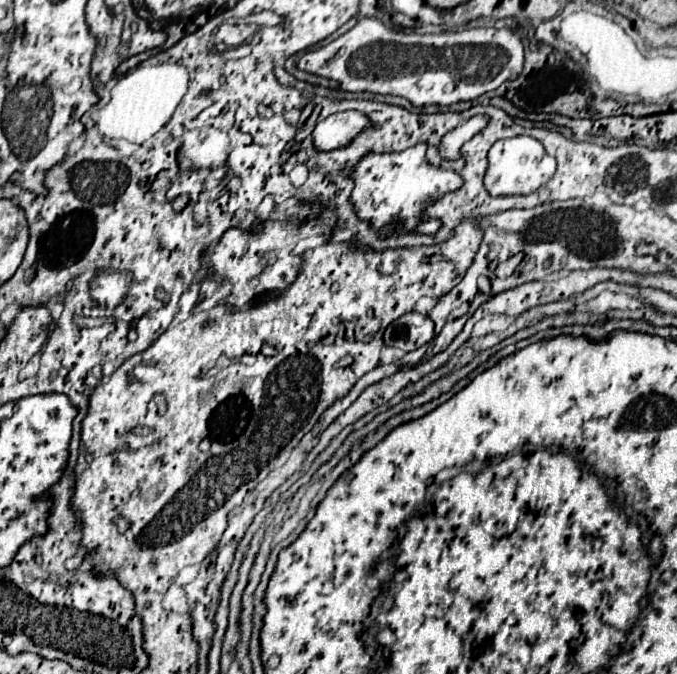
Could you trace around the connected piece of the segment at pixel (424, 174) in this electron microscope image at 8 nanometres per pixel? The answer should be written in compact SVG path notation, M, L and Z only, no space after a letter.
M415 145L391 155L371 153L359 161L353 177L355 189L351 193L351 201L359 219L371 221L375 227L387 225L391 223L391 219L401 219L407 231L419 233L435 233L439 227L439 221L423 217L423 207L427 199L435 201L437 197L463 185L463 179L455 171L441 171L425 163L425 145Z

